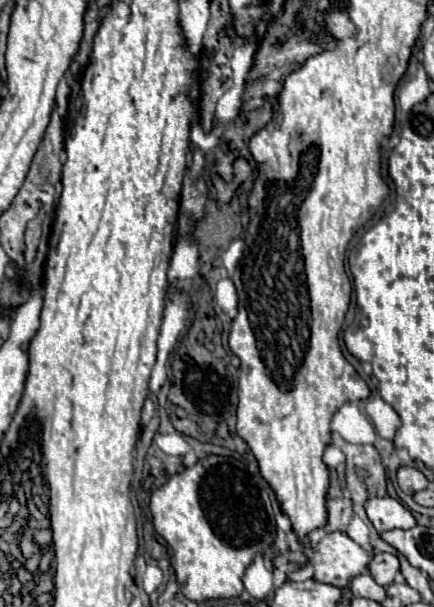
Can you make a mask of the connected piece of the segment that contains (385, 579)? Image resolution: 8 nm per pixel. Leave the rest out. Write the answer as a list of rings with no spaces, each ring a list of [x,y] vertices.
[[[373,552],[373,562],[369,564],[369,574],[373,576],[373,580],[377,584],[381,584],[381,586],[393,584],[397,572],[399,572],[397,556],[385,554],[385,552]]]

